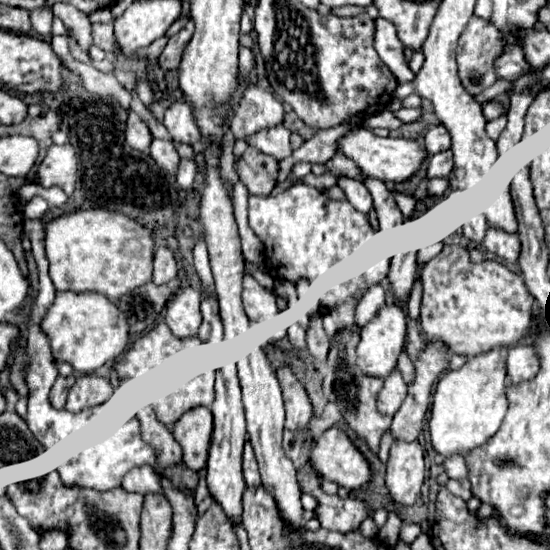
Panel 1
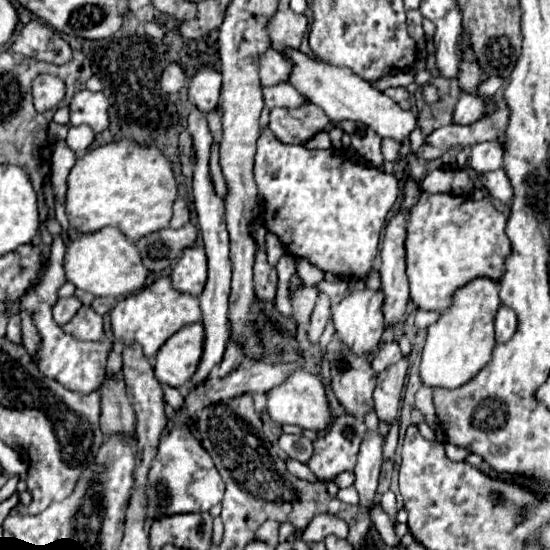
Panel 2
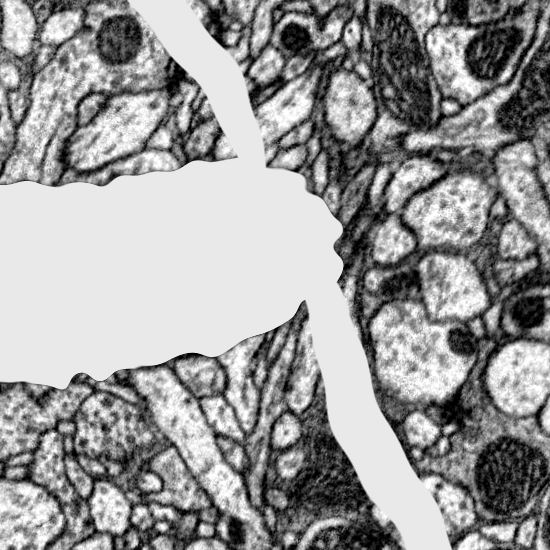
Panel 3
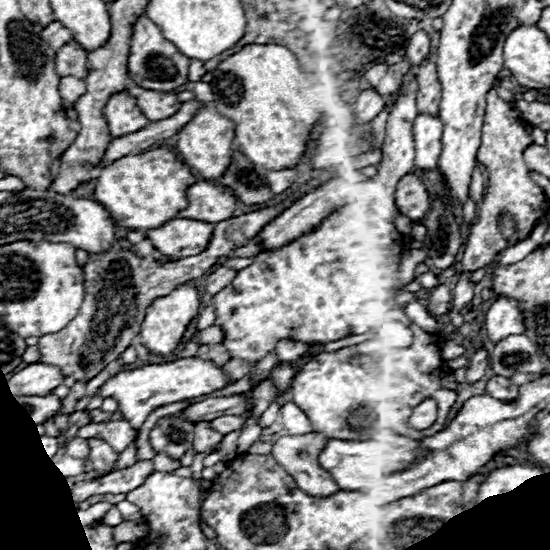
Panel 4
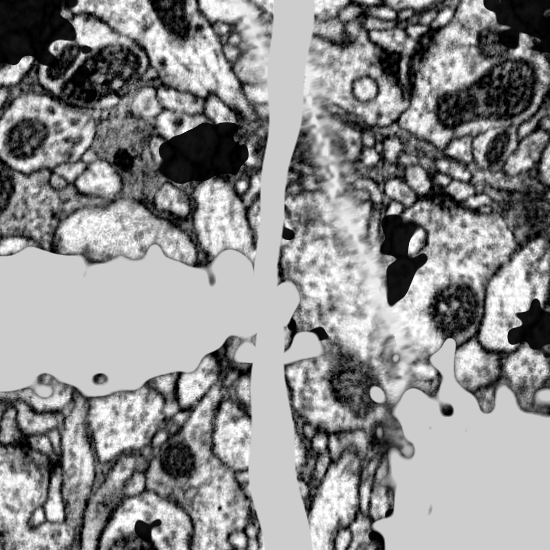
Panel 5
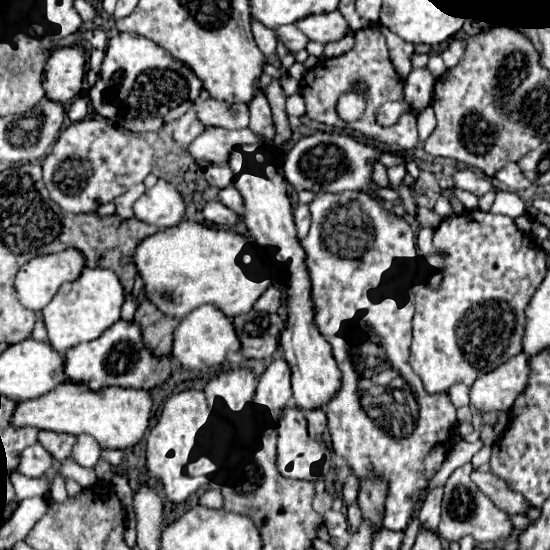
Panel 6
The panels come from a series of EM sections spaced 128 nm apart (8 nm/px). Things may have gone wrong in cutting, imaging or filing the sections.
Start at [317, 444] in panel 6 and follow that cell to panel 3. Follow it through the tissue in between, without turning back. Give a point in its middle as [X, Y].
[350, 109]

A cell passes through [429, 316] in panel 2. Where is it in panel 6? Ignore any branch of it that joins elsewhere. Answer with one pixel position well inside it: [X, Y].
[461, 395]

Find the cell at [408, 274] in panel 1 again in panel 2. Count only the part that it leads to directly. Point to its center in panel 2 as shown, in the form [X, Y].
[394, 246]

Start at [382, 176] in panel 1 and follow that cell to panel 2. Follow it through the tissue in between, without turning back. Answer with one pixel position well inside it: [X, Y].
[342, 94]

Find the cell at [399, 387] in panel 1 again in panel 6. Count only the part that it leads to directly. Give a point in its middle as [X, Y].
[431, 514]

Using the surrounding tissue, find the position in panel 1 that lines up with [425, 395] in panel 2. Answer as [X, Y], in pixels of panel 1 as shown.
[442, 443]

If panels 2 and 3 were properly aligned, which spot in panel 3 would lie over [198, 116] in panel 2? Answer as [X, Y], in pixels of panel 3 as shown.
[288, 416]

